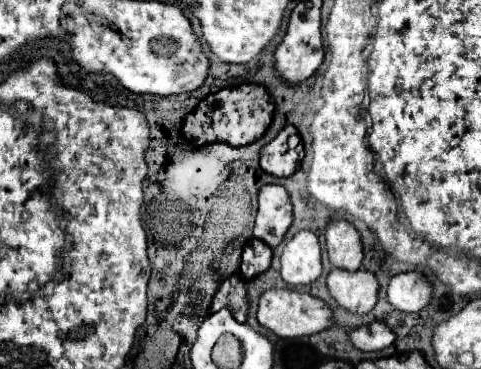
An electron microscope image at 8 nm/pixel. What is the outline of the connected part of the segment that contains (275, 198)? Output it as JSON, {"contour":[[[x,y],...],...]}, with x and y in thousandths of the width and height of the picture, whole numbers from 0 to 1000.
{"contour":[[[547,504],[538,515],[538,569],[526,640],[572,672],[609,602],[609,558],[588,504]]]}

